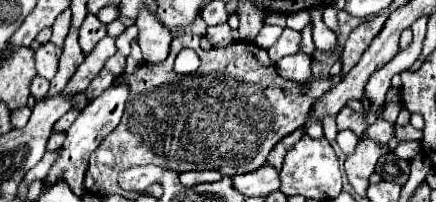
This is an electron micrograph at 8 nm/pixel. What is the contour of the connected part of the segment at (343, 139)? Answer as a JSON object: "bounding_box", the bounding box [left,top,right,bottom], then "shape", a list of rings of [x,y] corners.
{"bounding_box":[337,130,357,154],"shape":[[[341,130],[337,134],[337,144],[345,154],[353,154],[355,146],[357,146],[357,136],[351,130]]]}

